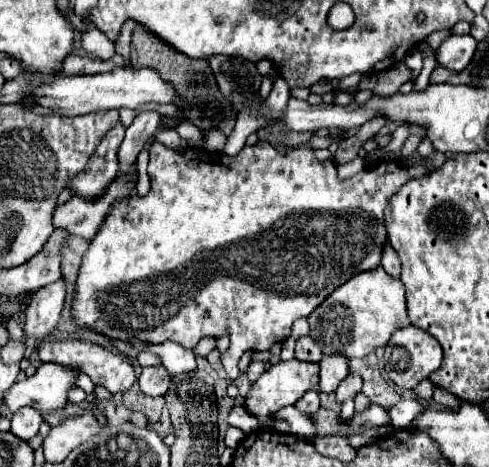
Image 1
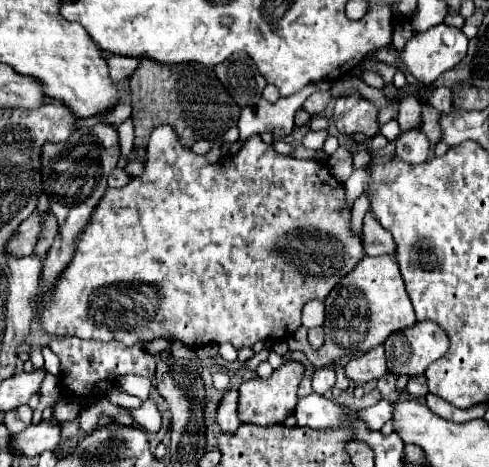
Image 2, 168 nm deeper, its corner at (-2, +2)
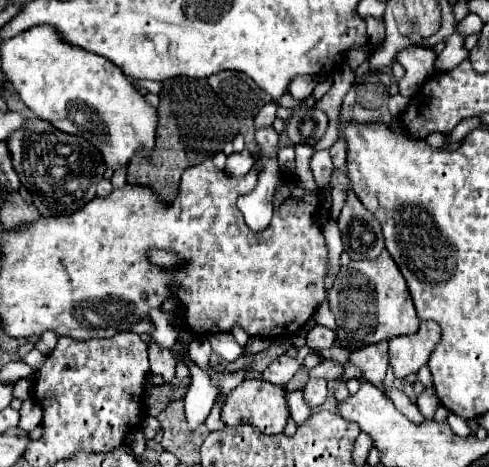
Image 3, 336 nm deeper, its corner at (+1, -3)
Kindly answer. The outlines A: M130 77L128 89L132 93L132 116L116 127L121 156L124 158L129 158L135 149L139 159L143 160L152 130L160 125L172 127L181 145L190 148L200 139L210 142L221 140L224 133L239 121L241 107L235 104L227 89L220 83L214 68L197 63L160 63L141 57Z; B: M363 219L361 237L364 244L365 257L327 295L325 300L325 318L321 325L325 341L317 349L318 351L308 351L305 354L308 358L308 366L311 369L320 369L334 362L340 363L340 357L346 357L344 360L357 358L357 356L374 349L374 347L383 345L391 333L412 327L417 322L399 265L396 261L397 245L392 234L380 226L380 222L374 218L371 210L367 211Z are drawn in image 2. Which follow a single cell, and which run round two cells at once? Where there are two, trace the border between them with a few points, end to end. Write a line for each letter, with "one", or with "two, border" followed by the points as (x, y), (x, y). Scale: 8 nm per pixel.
A: two, border (131, 118), (134, 133), (134, 148)
B: two, border (365, 255), (380, 255), (394, 256)

